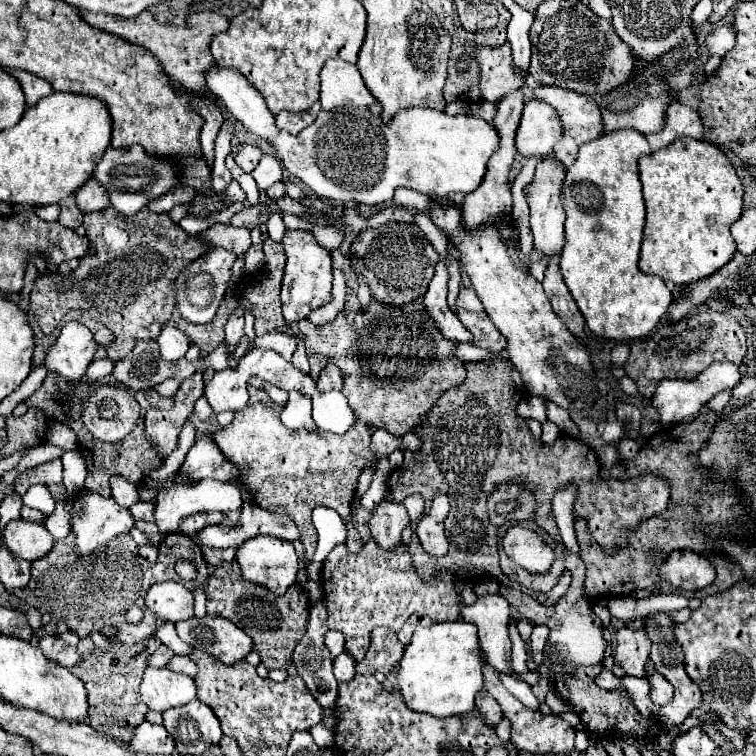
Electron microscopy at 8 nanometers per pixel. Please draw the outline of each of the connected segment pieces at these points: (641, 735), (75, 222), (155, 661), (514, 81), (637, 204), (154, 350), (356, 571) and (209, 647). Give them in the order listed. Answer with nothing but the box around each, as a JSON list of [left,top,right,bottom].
[[498,521,662,741],[58,195,84,229],[150,645,174,667],[466,43,524,103],[560,129,672,341],[112,339,176,391],[322,539,460,661],[176,617,252,665]]

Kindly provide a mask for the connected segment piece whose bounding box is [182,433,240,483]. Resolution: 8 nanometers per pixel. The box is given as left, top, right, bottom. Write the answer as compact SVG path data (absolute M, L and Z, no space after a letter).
M200 433L196 437L196 445L186 455L182 473L194 481L210 477L210 479L230 483L230 481L236 481L240 471L234 463L230 463L222 455L222 451L218 449L218 445L210 437L210 433Z

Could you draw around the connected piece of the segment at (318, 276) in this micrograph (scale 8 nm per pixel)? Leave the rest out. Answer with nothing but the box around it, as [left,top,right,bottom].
[280,231,332,326]

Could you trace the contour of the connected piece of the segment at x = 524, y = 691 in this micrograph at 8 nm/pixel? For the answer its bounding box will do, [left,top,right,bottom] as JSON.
[502,675,540,709]

